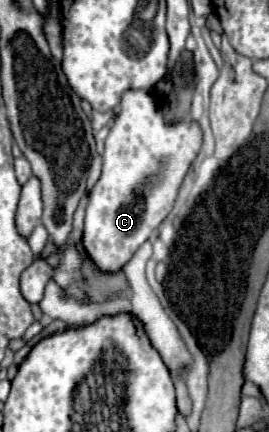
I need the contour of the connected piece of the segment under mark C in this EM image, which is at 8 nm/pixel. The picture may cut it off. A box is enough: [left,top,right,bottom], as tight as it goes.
[83,89,203,273]

